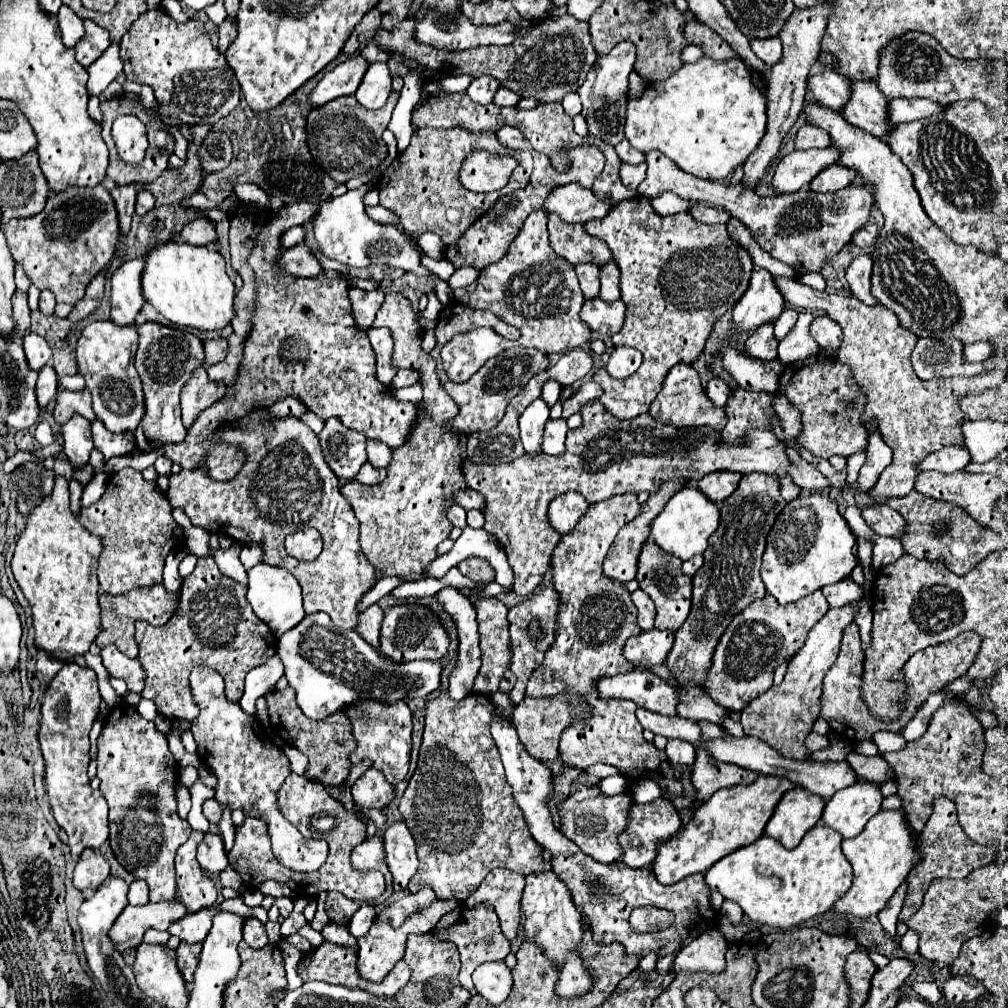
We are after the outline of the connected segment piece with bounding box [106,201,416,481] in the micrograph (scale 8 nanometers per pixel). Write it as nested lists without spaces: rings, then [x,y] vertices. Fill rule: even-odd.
[[[292,203],[284,205],[272,215],[272,221],[264,225],[256,247],[250,253],[250,267],[256,273],[258,305],[254,313],[254,329],[246,337],[244,359],[236,385],[226,389],[222,401],[208,407],[196,423],[190,427],[182,443],[168,443],[162,449],[150,453],[128,453],[110,457],[106,461],[106,473],[114,475],[124,467],[144,471],[156,457],[164,455],[184,469],[196,469],[206,465],[208,477],[216,481],[234,479],[246,461],[246,453],[228,443],[214,443],[216,431],[224,423],[234,423],[250,415],[260,407],[268,407],[284,397],[300,399],[320,419],[338,417],[346,427],[362,431],[370,439],[380,439],[392,449],[400,447],[416,421],[416,405],[396,403],[388,387],[376,379],[376,355],[368,341],[368,335],[356,327],[352,315],[352,303],[348,299],[348,283],[344,279],[318,277],[294,277],[282,273],[278,267],[280,235],[294,227],[308,223],[316,215],[318,203]],[[370,389],[370,397],[364,395]]]

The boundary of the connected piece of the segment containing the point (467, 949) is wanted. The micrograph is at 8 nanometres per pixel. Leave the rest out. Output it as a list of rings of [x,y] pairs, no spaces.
[[[458,905],[452,913],[444,915],[440,919],[440,923],[432,929],[432,933],[438,939],[446,939],[446,941],[454,941],[458,951],[460,951],[460,959],[462,959],[462,969],[460,969],[460,983],[466,989],[474,989],[472,983],[472,971],[486,963],[486,961],[504,961],[506,955],[510,953],[510,943],[508,939],[502,935],[500,931],[500,923],[498,923],[498,915],[496,911],[492,911],[492,907],[480,905],[476,909],[468,909],[466,905]]]

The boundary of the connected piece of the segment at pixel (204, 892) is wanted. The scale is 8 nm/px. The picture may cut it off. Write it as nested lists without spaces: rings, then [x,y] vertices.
[[[192,831],[190,839],[178,848],[175,857],[176,897],[188,907],[190,913],[212,907],[218,895],[214,881],[196,861],[196,845],[202,837],[204,833]]]

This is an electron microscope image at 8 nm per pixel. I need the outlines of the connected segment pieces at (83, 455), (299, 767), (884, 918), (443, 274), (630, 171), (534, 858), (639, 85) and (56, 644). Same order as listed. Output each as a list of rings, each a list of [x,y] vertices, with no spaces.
[[[82,415],[70,417],[66,423],[60,425],[60,433],[64,437],[64,453],[68,457],[68,463],[72,469],[80,469],[88,463],[90,451],[94,449],[92,445],[92,433],[90,433],[90,421],[84,419]]]
[[[283,744],[280,748],[288,757],[292,771],[298,773],[300,777],[304,777],[306,771],[308,771],[308,757],[304,753],[300,753],[298,749],[290,747],[288,744]]]
[[[906,883],[898,887],[898,891],[894,893],[894,897],[888,901],[884,909],[878,914],[879,921],[889,937],[894,937],[896,935],[896,925],[899,913],[902,909],[904,895],[906,895]]]
[[[422,257],[422,265],[428,269],[428,271],[432,271],[432,273],[436,273],[440,279],[444,279],[444,281],[448,281],[450,279],[450,275],[454,273],[454,265],[452,263],[446,263],[446,259],[440,259],[440,261],[436,261],[436,259],[430,259],[430,257]]]
[[[638,163],[638,165],[620,165],[620,179],[628,189],[636,189],[646,177],[646,163]]]
[[[440,693],[428,703],[418,769],[414,771],[398,807],[404,823],[412,831],[420,859],[418,873],[408,885],[410,893],[430,887],[438,897],[466,899],[494,867],[512,869],[523,876],[551,870],[550,862],[544,861],[544,849],[532,839],[522,809],[514,801],[499,751],[490,735],[492,719],[494,707],[488,697],[480,693],[472,693],[462,701],[454,701],[448,693]]]
[[[632,72],[629,76],[629,92],[633,92],[633,98],[642,96],[647,85],[644,80],[636,73]]]
[[[56,477],[52,495],[30,513],[12,557],[12,575],[34,613],[34,643],[58,661],[84,655],[100,633],[96,567],[102,545],[72,515],[68,497],[68,481]]]

